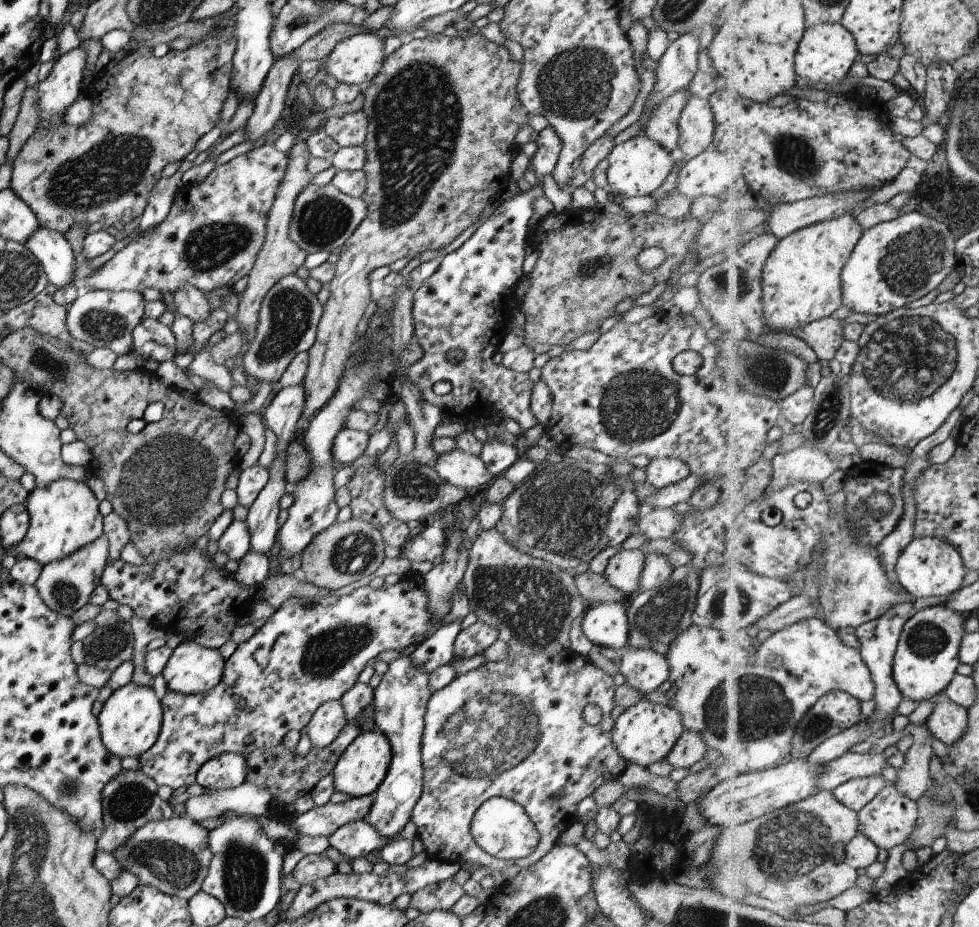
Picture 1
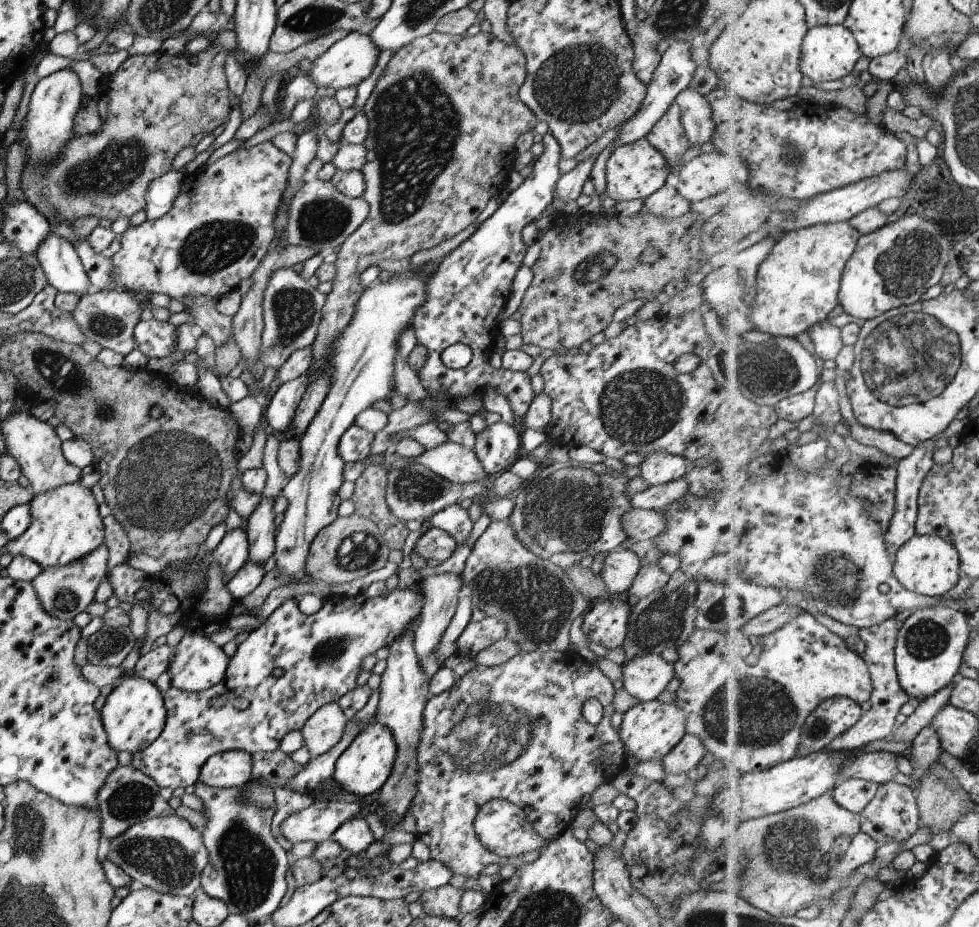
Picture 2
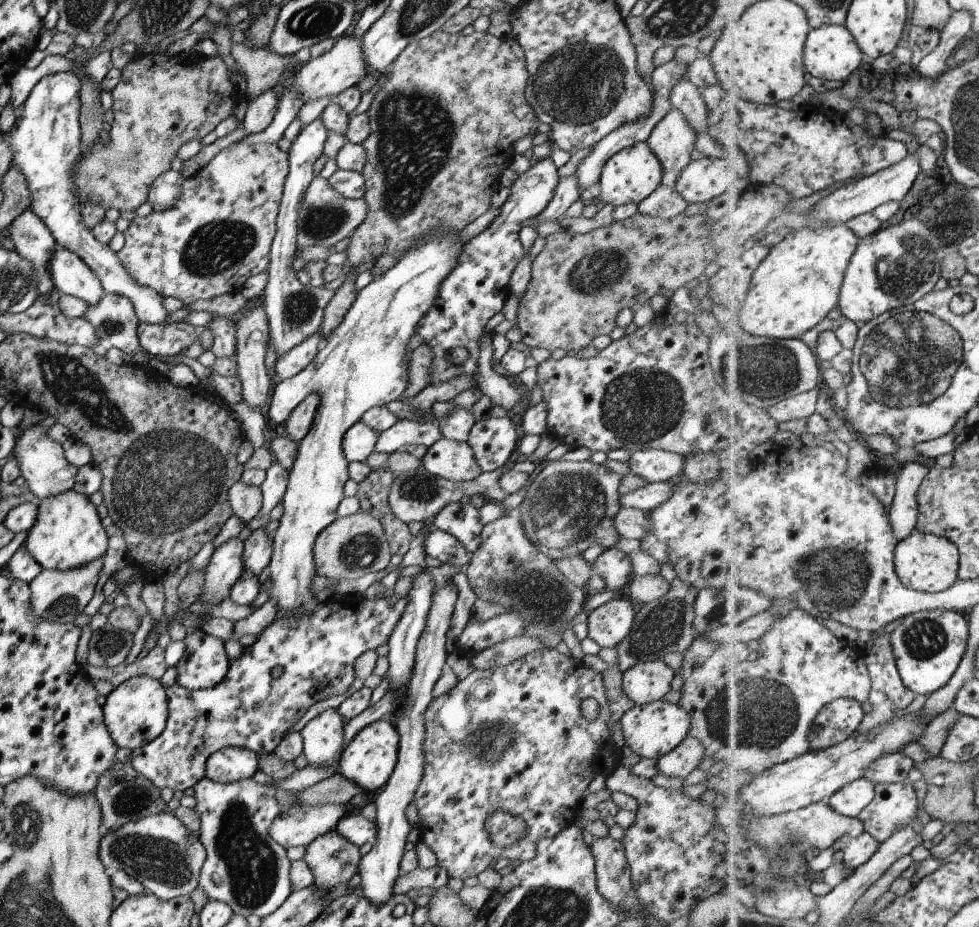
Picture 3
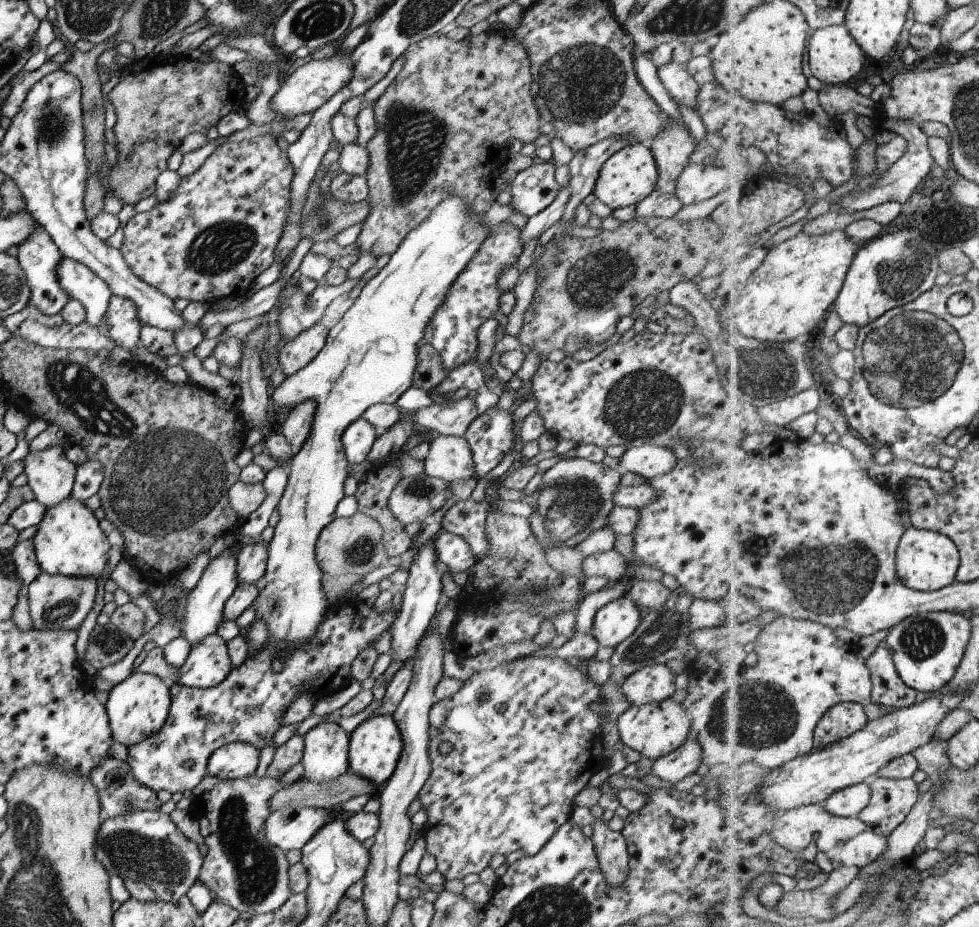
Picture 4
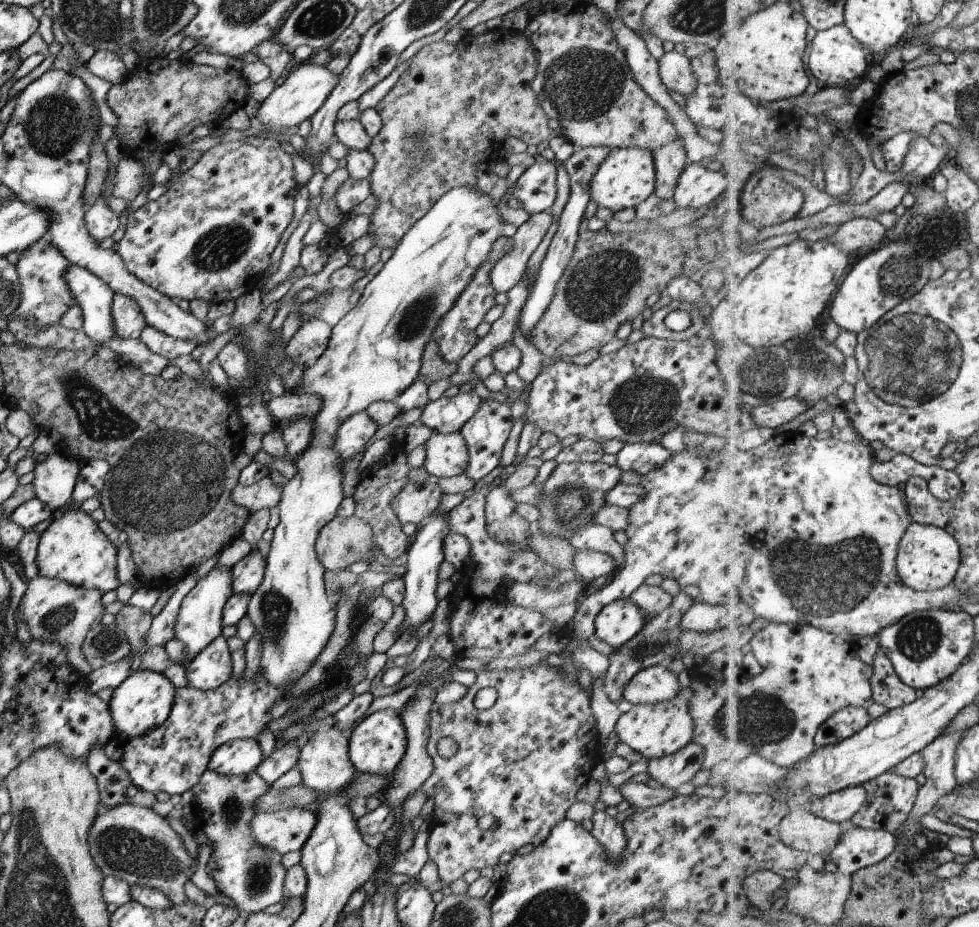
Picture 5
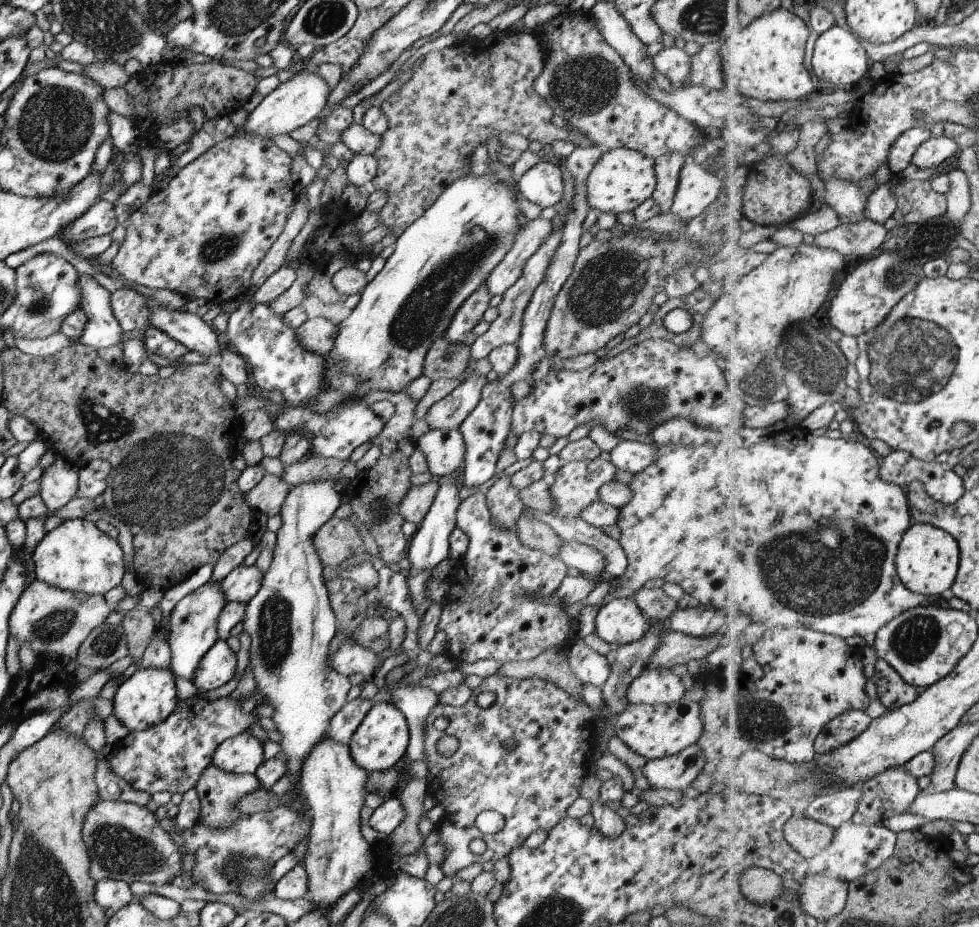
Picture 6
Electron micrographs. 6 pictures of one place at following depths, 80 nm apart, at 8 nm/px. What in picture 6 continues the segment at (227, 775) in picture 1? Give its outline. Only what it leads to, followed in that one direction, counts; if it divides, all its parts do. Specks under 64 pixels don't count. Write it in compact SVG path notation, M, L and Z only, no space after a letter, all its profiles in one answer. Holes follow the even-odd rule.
M245 731L219 744L213 751L210 764L223 772L254 774L262 761L260 740Z

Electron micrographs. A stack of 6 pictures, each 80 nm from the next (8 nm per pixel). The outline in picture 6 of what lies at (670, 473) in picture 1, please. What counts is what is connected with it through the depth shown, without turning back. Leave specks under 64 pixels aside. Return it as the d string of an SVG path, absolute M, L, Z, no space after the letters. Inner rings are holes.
M620 440L609 454L616 469L627 470L634 475L658 459L658 448L641 441Z

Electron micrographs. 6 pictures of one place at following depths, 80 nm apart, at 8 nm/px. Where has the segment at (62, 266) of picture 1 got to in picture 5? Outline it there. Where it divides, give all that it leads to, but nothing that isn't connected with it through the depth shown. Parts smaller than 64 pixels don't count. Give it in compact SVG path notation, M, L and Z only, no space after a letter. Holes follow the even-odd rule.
M69 264L63 273L63 280L69 289L75 304L79 305L82 312L82 329L94 342L93 346L103 346L107 339L114 334L110 306L112 303L112 290L92 272L76 264Z

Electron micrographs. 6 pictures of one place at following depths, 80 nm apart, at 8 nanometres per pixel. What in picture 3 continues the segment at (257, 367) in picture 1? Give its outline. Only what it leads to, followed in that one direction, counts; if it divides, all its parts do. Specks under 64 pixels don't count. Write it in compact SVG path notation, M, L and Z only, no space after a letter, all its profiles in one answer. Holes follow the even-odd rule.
M320 116L301 129L292 140L291 147L286 152L288 160L288 173L282 188L281 200L276 216L276 233L272 238L269 251L269 262L266 268L267 280L261 292L262 307L266 314L268 326L268 343L275 351L276 358L286 354L303 339L310 337L319 328L322 321L322 312L331 298L332 292L322 287L301 285L295 277L296 272L291 269L292 256L296 246L296 216L303 192L309 181L313 178L313 162L321 156L323 142L327 130L322 126Z

